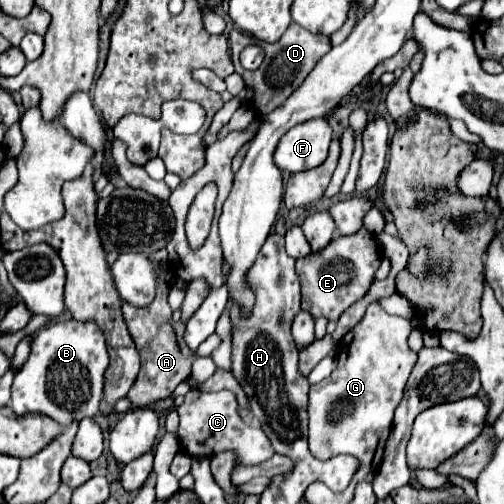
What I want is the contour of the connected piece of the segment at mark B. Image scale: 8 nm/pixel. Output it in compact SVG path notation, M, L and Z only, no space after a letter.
M56 321L34 335L30 357L14 377L10 407L16 415L32 411L48 415L62 427L68 419L82 421L84 417L94 417L100 411L104 373L108 365L110 357L106 341L94 321Z

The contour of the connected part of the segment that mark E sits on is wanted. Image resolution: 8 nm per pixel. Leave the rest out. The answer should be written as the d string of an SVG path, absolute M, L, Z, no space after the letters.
M360 229L352 235L338 235L324 249L296 259L296 273L302 285L302 309L314 319L326 317L328 321L336 321L352 303L366 295L374 283L380 261L382 249L368 229Z

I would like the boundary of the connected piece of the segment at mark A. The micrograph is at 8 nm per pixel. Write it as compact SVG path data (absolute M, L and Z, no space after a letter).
M158 283L156 299L148 307L134 307L130 303L122 303L124 321L128 325L128 331L136 343L140 359L142 359L140 373L138 373L132 389L126 395L126 399L130 399L130 403L134 407L148 407L154 401L166 399L178 383L182 383L190 377L192 363L196 359L192 349L186 347L186 343L182 339L178 341L178 335L176 335L176 329L172 323L172 309L170 309L166 297L168 297L168 283Z

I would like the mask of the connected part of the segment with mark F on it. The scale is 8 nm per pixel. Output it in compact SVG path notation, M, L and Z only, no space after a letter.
M314 119L292 127L278 143L274 161L286 173L314 169L324 163L332 141L332 127L326 119Z

